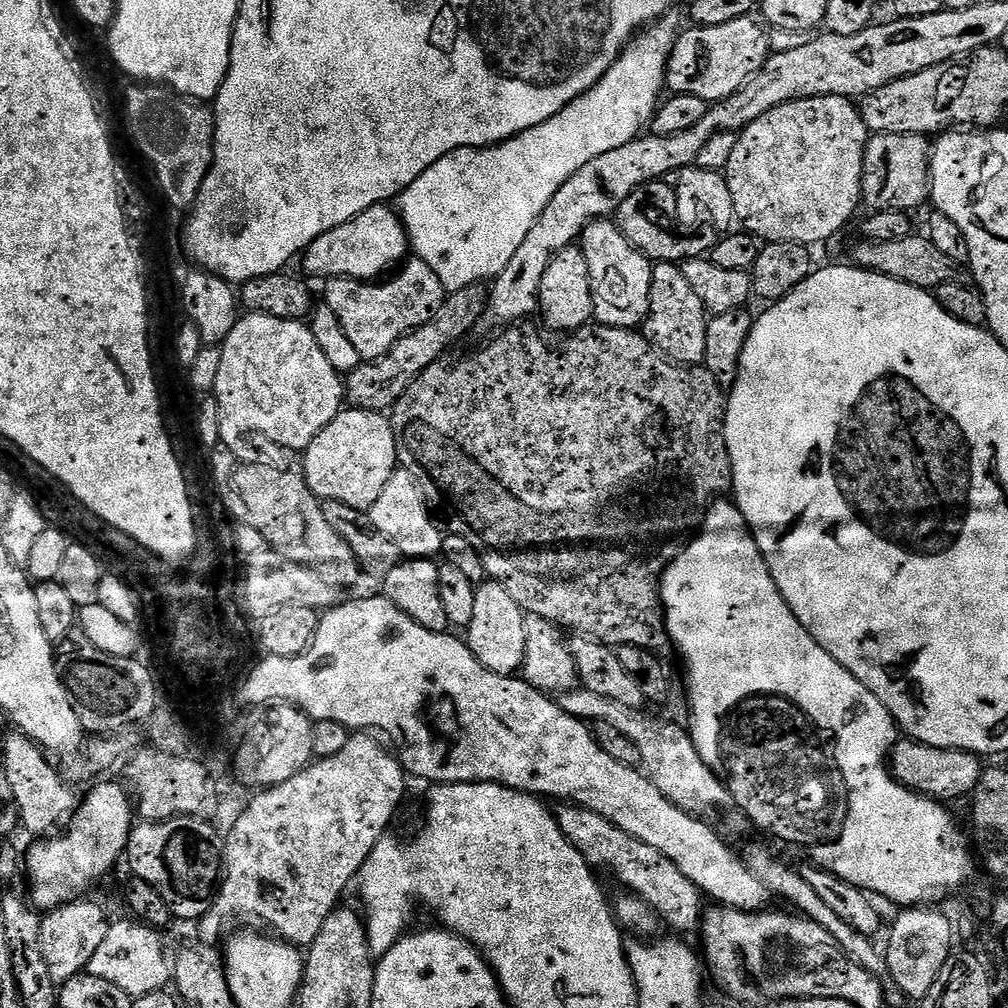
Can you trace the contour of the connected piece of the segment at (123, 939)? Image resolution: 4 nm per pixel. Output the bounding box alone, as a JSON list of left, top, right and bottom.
[86,920,173,998]

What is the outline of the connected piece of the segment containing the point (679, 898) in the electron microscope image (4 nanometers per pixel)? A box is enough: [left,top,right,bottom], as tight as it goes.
[555,808,706,934]

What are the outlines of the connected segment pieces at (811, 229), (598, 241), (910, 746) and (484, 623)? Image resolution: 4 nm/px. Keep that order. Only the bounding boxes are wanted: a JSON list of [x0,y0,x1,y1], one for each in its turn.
[[723,96,870,246],[578,218,653,329],[890,738,985,802],[466,578,526,676]]

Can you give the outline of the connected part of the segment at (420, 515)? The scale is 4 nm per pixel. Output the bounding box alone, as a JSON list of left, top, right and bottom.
[370,470,444,558]

